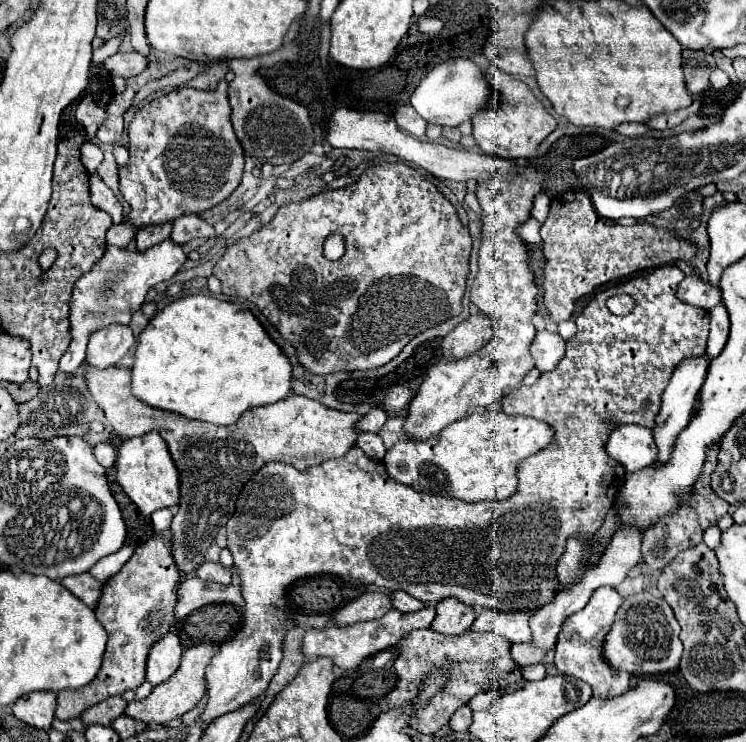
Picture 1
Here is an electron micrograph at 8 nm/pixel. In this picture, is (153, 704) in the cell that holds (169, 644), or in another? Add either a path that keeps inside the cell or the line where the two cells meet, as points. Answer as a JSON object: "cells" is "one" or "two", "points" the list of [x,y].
{"cells":"two","points":[[154,687],[161,684],[161,682],[165,682],[165,680],[168,680],[175,674],[177,668],[179,668],[184,649]]}

